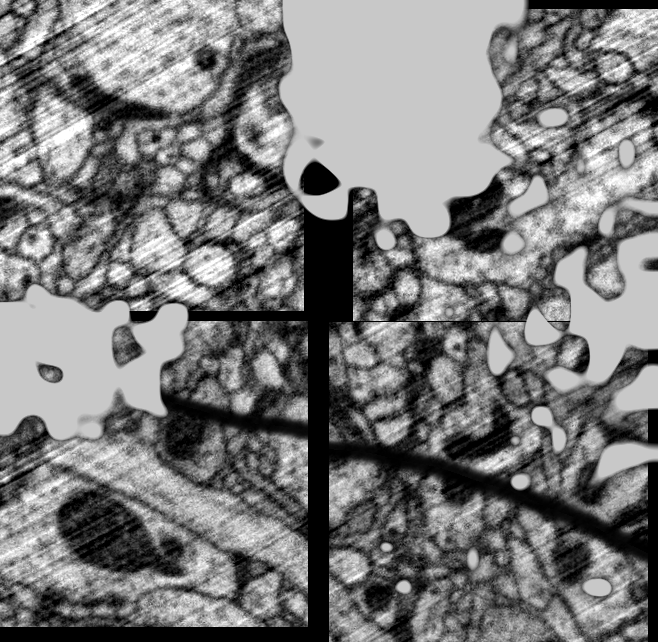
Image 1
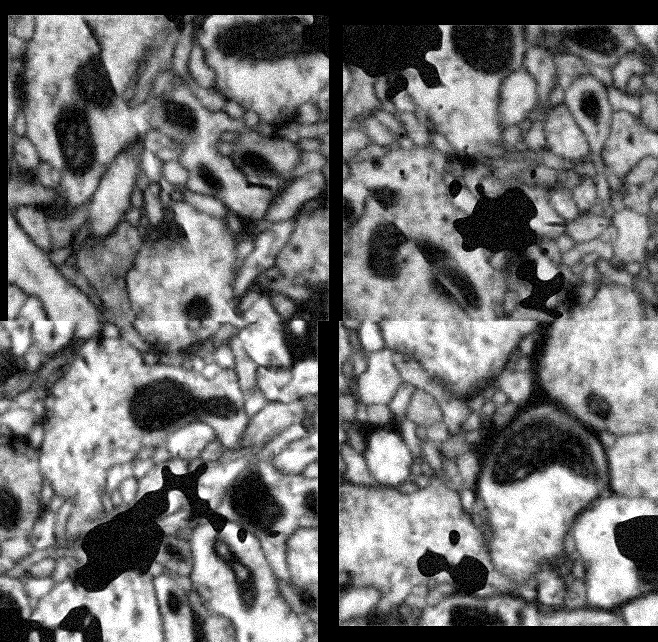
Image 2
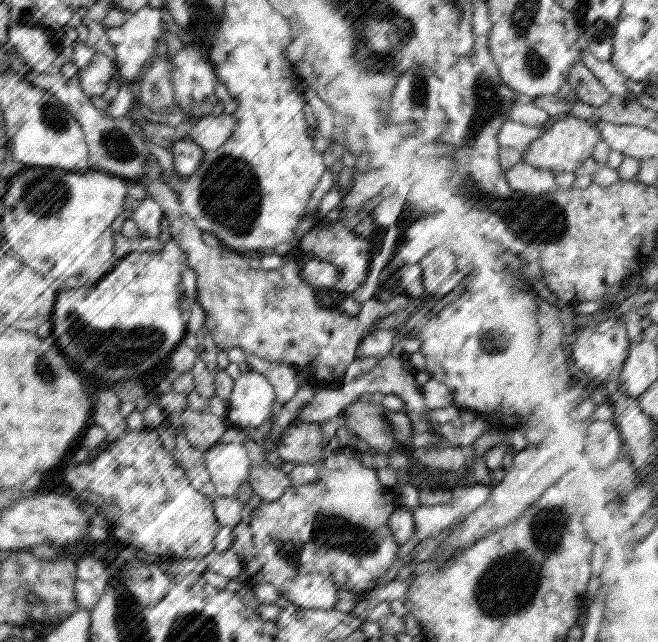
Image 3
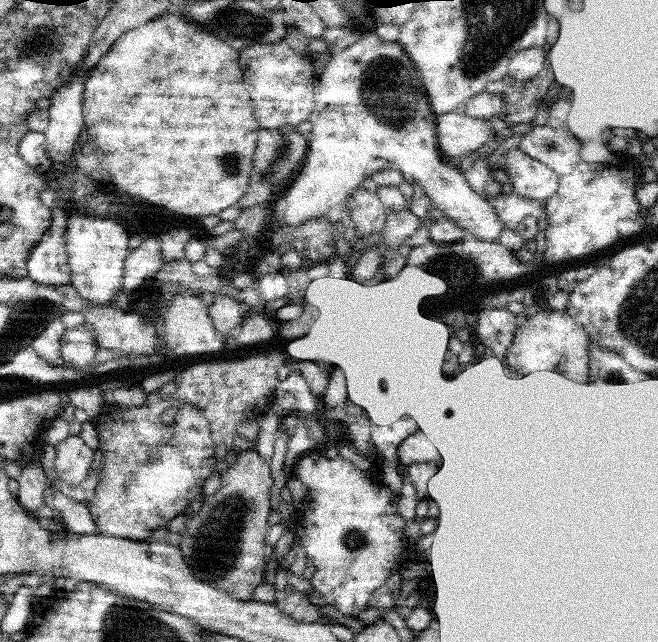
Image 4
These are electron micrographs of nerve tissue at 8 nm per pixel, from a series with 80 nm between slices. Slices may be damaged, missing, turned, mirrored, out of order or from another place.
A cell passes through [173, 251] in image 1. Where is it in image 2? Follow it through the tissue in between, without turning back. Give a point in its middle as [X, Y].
[376, 386]

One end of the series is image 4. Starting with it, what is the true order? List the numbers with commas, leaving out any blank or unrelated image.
4, 1, 3, 2

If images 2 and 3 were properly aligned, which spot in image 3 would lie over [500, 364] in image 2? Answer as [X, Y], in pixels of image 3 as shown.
[114, 442]

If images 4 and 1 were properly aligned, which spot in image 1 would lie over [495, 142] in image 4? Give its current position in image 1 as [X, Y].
[521, 74]

